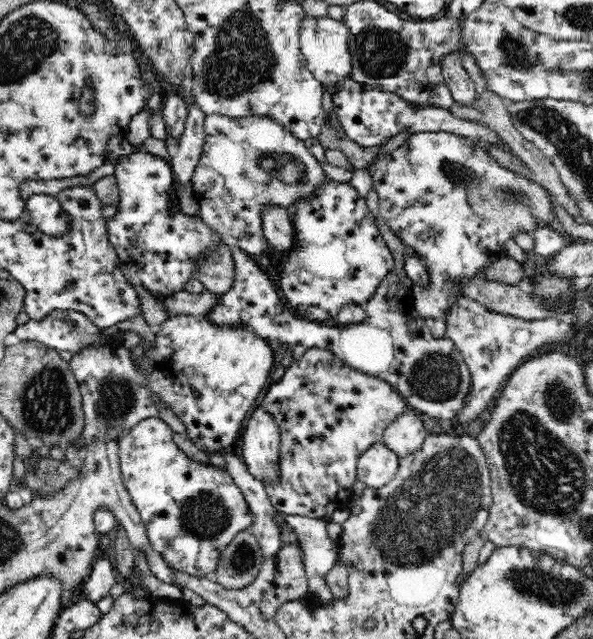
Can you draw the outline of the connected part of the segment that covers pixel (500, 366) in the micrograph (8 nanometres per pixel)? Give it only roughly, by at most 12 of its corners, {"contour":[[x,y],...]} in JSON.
{"contour":[[464,294],[446,336],[471,370],[460,425],[486,407],[523,357],[577,349],[561,320],[495,313]]}

